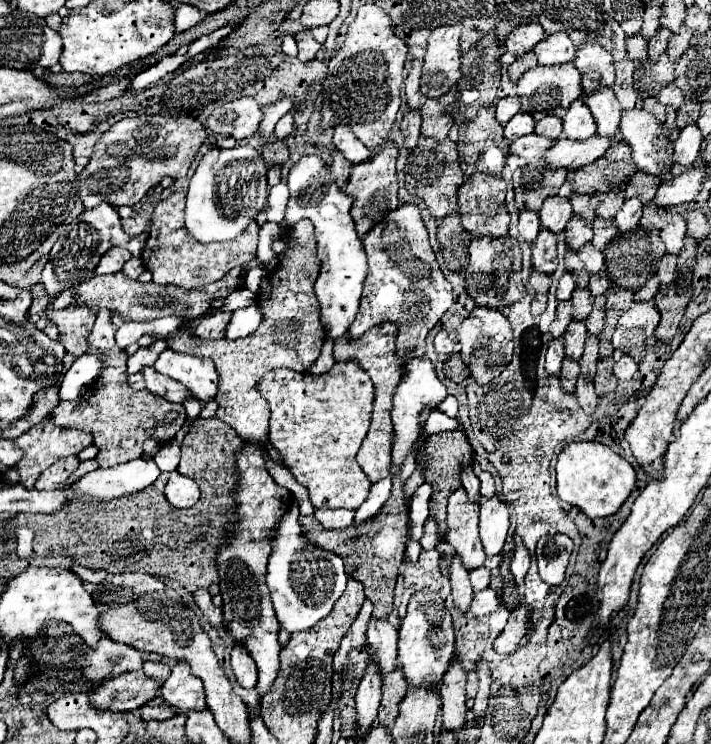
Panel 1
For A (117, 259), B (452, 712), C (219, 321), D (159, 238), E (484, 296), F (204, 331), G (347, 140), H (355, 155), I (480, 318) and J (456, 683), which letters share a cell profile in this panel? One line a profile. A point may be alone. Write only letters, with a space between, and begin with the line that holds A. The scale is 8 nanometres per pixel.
A
B J
C F
D
E
G H
I

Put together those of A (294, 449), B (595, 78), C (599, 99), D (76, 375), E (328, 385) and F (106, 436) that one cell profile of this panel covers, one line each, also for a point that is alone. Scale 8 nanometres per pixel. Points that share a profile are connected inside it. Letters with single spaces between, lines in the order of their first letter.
A E
B
C
D
F

